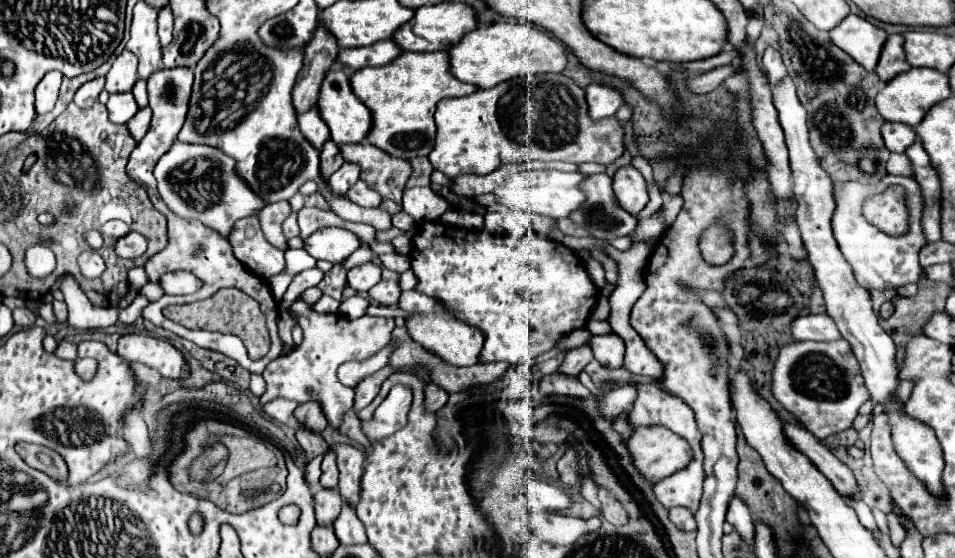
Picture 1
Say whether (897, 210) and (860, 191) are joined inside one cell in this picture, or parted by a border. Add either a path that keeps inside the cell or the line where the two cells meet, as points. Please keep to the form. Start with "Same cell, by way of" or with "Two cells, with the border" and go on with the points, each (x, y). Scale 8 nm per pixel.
Two cells, with the border (892, 186), (889, 186), (887, 189), (884, 189), (881, 193), (876, 193), (872, 196), (869, 196), (863, 202), (862, 205)

